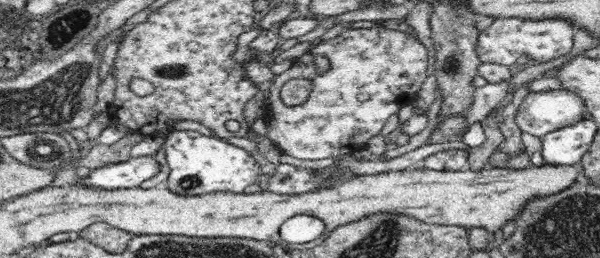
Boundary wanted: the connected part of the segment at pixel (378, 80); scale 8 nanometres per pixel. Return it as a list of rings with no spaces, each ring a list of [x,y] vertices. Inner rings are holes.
[[[383,25],[346,30],[332,39],[322,41],[312,52],[330,61],[328,71],[320,73],[316,69],[312,54],[305,53],[297,57],[293,67],[276,77],[274,85],[269,89],[269,98],[265,105],[268,112],[271,110],[271,120],[265,119],[267,137],[276,144],[276,147],[280,147],[284,154],[296,159],[328,159],[328,157],[342,156],[346,153],[352,154],[364,147],[368,139],[380,135],[390,115],[398,113],[401,107],[413,101],[416,93],[429,77],[427,71],[430,59],[424,44],[420,43],[416,36],[406,35],[402,31],[388,31]],[[299,79],[310,80],[312,91],[304,103],[288,106],[281,100],[281,89],[290,81]]]

